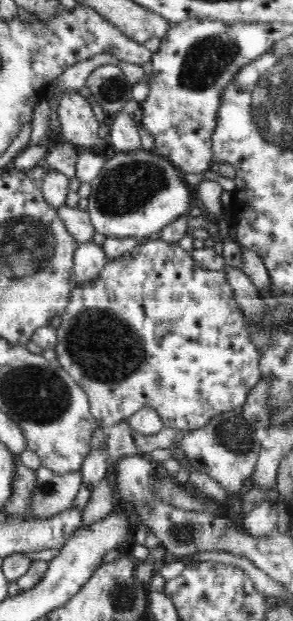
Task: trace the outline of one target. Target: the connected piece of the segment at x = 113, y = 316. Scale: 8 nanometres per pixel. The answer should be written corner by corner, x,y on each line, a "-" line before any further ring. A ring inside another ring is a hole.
148,239
147,242
138,244
132,252
122,254
119,258
108,260
101,268
97,280
79,285
70,295
67,309
61,314
61,325
57,328
58,341
54,348
57,353
58,364
73,377
73,380
85,391
90,404
93,419
100,428
111,428
120,422
127,422
137,410
143,407
153,408
161,417
165,427
177,431
197,431
204,428
213,416
221,412
229,412
245,404
245,398
251,388
264,377
259,369
260,353
258,347
251,341
248,324
238,303
234,300
234,290
228,284
225,271
207,270
191,256
190,251
185,251
179,243
164,242
163,240

